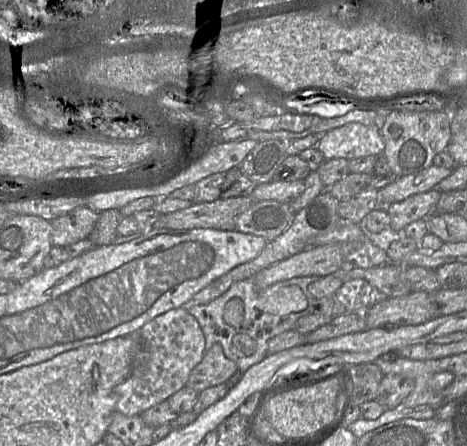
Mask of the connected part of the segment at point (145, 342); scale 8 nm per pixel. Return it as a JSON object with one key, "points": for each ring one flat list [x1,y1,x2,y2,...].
{"points":[[187,307,172,309,155,317,145,323,137,334,140,350,133,360,131,372,114,389,116,411,127,416,140,415,186,386,191,371,205,353,203,332]]}

